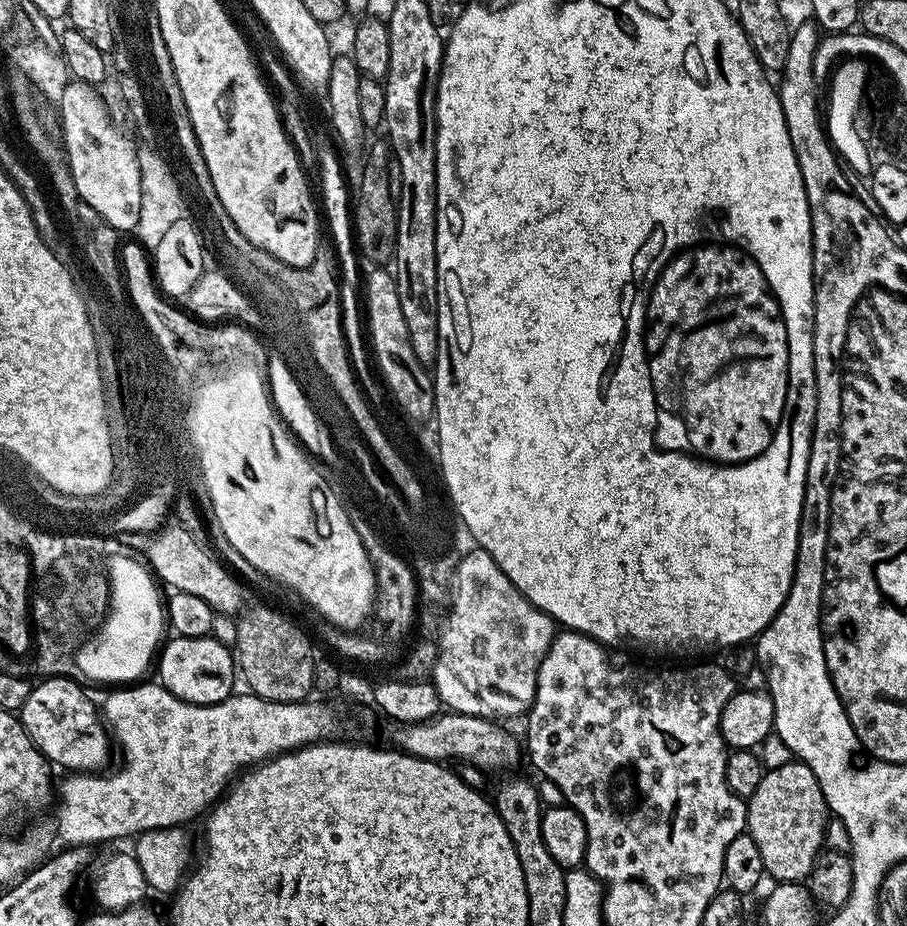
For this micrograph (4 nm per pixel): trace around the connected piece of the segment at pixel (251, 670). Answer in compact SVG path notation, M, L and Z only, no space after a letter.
M256 604L253 608L245 607L239 613L237 624L237 640L234 645L234 659L238 665L239 675L248 683L247 691L263 700L279 704L299 704L313 695L314 666L317 653L312 653L312 644L308 636L288 616L283 616L276 608L267 608L264 604Z

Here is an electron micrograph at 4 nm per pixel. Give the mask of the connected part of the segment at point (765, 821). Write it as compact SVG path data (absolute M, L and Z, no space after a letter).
M799 762L769 767L758 790L747 797L746 835L758 842L762 866L773 881L803 881L812 875L824 844L824 823L830 820L828 804L814 778L814 770Z

